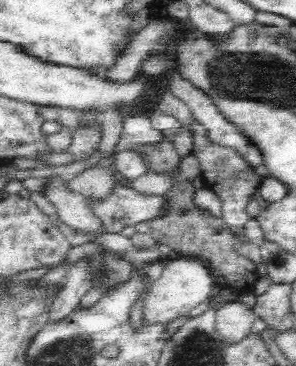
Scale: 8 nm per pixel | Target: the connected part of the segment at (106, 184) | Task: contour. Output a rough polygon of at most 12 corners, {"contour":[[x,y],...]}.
{"contour":[[95,165],[66,185],[84,197],[102,197],[117,185],[113,171]]}

